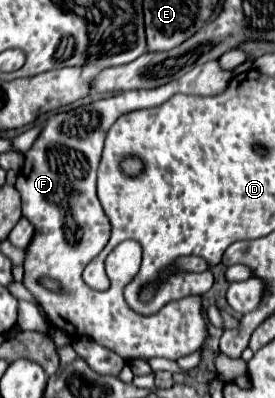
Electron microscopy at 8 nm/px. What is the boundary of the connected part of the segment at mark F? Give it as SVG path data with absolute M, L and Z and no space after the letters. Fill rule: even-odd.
M210 61L210 63L198 65L196 69L188 71L184 77L176 79L174 83L166 83L166 85L156 87L156 89L138 89L128 93L120 93L116 97L100 99L100 101L94 101L94 103L90 103L86 107L70 109L70 111L58 113L58 115L48 119L48 123L44 125L44 129L42 129L40 137L36 139L36 143L24 153L26 163L24 163L22 171L18 173L16 189L18 189L20 197L22 197L22 215L34 225L32 243L28 243L28 247L24 251L26 257L24 257L24 281L22 283L34 295L36 303L42 307L42 311L46 313L48 321L54 327L58 327L58 329L62 329L62 331L66 331L68 335L74 335L74 337L90 337L96 343L116 351L126 361L152 359L152 357L180 359L180 357L186 357L186 355L190 355L190 353L204 347L206 321L204 321L204 315L202 315L200 297L188 297L188 299L180 299L180 301L170 301L158 313L142 317L140 313L132 311L126 305L122 287L110 287L108 291L94 291L84 283L82 271L84 271L86 263L92 261L96 257L96 253L100 253L104 249L104 245L108 243L108 239L110 239L110 221L106 219L106 213L102 211L102 205L100 205L100 201L96 197L96 183L94 183L96 181L94 165L100 163L106 131L114 125L114 121L120 115L130 113L134 109L156 107L162 101L168 101L176 93L218 95L220 91L224 91L228 87L230 79L232 79L230 71L222 71L222 67L218 67L218 61ZM40 277L56 279L62 285L62 289L66 289L64 291L66 295L46 291L38 283Z

